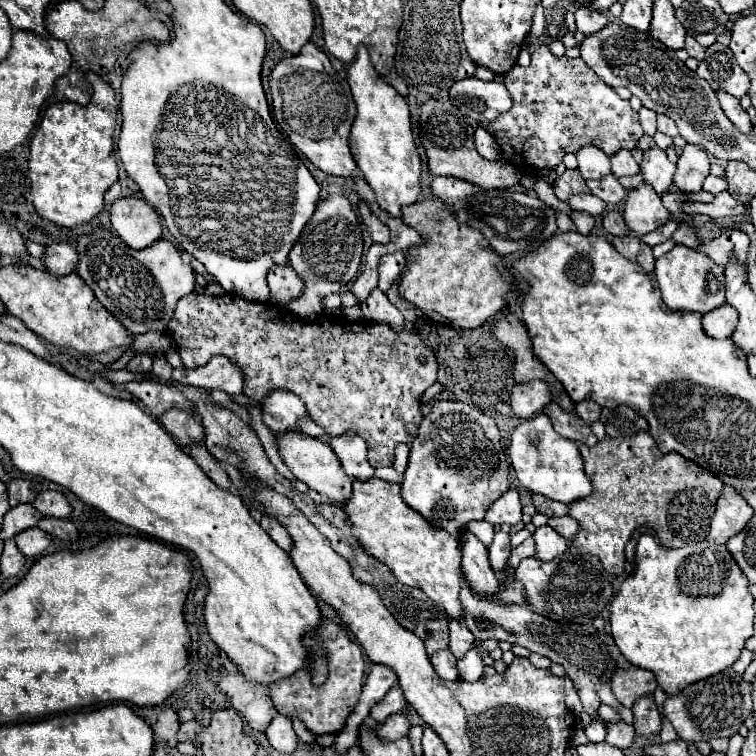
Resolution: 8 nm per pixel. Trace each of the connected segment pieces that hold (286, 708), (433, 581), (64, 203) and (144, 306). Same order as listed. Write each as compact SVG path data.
M326 619L326 625L320 625L320 629L316 631L316 639L312 639L312 635L306 635L304 643L310 645L312 653L328 659L330 673L328 673L326 683L320 687L312 687L310 673L296 671L292 677L272 683L268 689L268 695L278 713L286 717L294 715L302 719L314 735L336 733L346 725L346 719L354 711L360 697L360 687L362 687L362 677L364 677L362 649L358 643L350 641L348 631L344 627L340 627L336 621L330 621L330 619Z
M370 477L366 481L354 479L352 495L348 501L340 503L340 507L352 523L354 539L368 555L372 553L374 559L388 565L400 583L420 587L432 601L444 605L452 619L462 619L462 605L458 601L462 579L460 543L450 533L432 529L424 517L420 517L414 509L408 509L400 497L398 483L388 483L378 477Z
M96 73L86 75L94 93L88 105L62 101L50 105L30 139L28 175L32 203L40 217L62 227L94 219L104 207L106 189L118 179L114 153L114 127L118 103L112 87Z
M94 229L76 241L76 273L92 289L100 305L110 311L132 335L166 331L180 297L196 287L194 269L184 263L180 251L166 239L154 241L146 249L130 249L108 229Z

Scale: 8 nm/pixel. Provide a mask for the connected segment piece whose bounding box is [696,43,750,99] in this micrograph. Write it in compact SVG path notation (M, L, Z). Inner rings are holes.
M722 43L710 45L706 49L706 59L700 61L696 73L706 79L716 91L726 91L736 99L746 95L750 89L748 75L736 63L732 51Z

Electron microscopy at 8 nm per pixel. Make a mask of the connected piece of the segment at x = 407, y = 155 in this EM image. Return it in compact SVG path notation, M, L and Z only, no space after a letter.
M358 45L356 57L346 67L348 85L356 99L356 117L350 129L350 151L362 177L372 187L378 205L392 217L400 219L402 205L416 203L420 195L420 155L412 139L410 109L406 99L386 81L382 81L370 63L368 49Z

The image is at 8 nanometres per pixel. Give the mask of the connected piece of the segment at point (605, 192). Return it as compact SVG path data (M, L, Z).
M614 175L596 179L596 181L586 181L586 185L590 187L590 193L594 193L596 197L600 197L602 201L606 201L610 205L620 203L626 197L626 189L618 183L618 179Z

